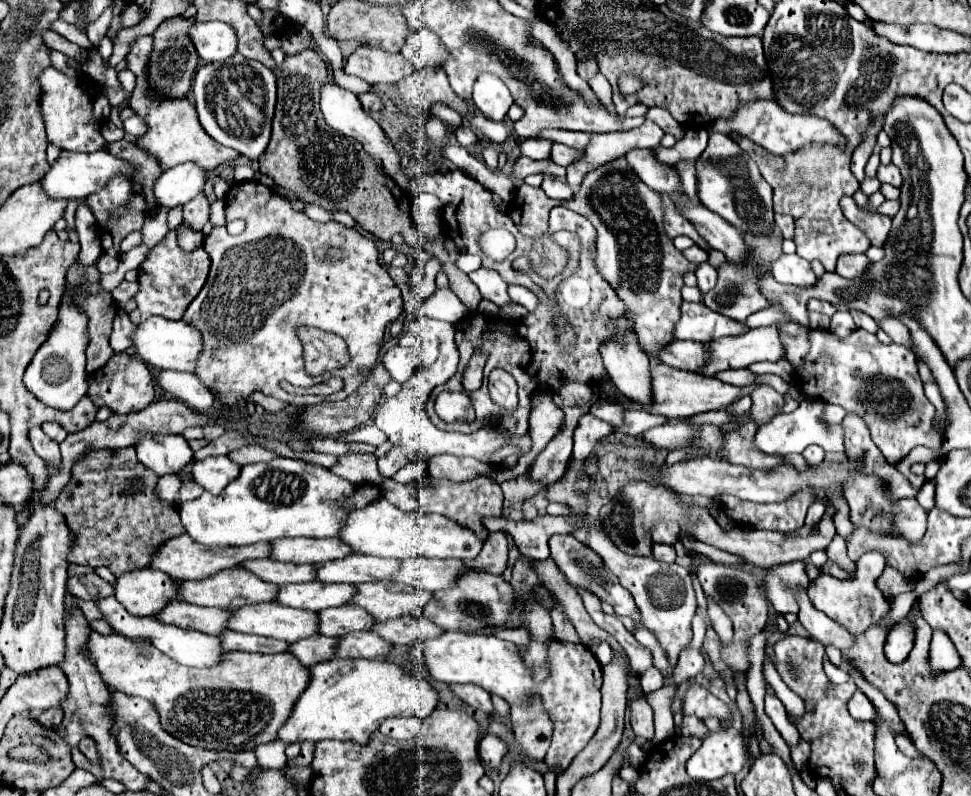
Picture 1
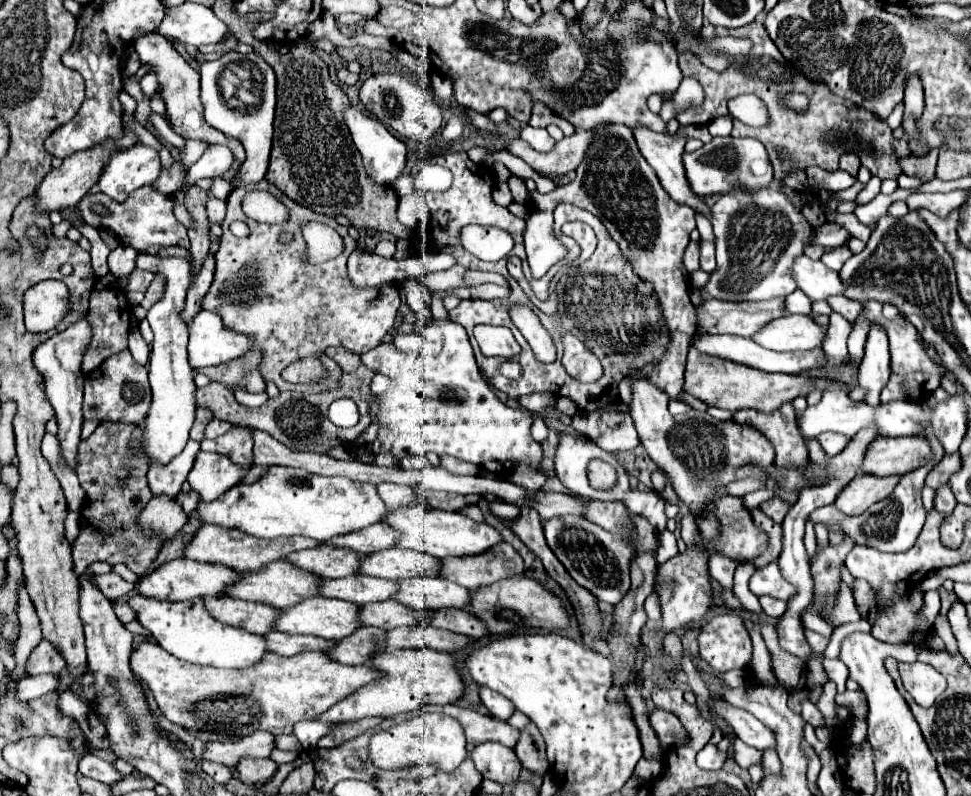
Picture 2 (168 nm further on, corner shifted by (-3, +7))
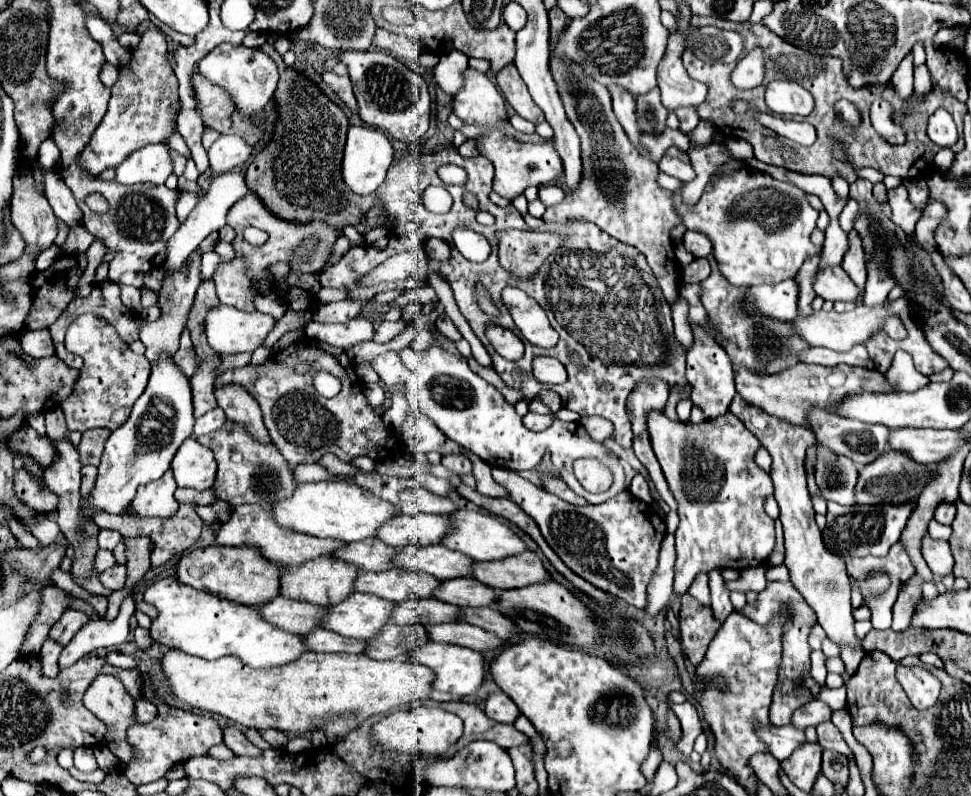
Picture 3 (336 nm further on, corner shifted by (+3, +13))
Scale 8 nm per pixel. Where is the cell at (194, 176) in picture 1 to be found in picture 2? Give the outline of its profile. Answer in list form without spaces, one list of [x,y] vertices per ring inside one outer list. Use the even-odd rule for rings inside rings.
[[[209,145],[207,151],[201,155],[201,159],[187,169],[183,185],[185,187],[197,185],[197,181],[203,177],[221,177],[231,165],[233,165],[233,155],[225,145]]]

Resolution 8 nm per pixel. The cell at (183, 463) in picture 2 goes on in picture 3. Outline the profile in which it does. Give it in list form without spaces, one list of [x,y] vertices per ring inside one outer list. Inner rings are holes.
[[[169,469],[159,481],[141,485],[141,487],[137,489],[137,495],[135,495],[133,503],[127,507],[127,513],[133,515],[133,517],[161,517],[161,519],[173,517],[173,515],[177,513],[177,507],[179,507],[179,503],[177,503],[175,497],[173,497],[175,489],[177,489],[177,485],[175,485],[175,479],[173,479],[173,471]]]

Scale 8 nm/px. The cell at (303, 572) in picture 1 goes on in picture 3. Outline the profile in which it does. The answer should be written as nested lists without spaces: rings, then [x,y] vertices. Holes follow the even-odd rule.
[[[373,537],[373,539],[343,545],[339,551],[335,551],[335,557],[357,565],[361,571],[387,571],[387,569],[395,569],[389,567],[389,559],[393,559],[393,551],[395,547],[389,547],[381,539]]]

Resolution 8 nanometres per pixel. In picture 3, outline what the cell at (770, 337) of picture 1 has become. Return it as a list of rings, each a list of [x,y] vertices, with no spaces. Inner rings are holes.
[[[887,299],[883,305],[867,307],[863,303],[857,303],[857,307],[849,313],[837,313],[837,311],[813,311],[809,317],[803,317],[801,313],[793,321],[793,327],[797,335],[801,335],[811,347],[827,347],[833,351],[849,351],[857,343],[865,343],[877,333],[887,333],[891,339],[905,339],[907,331],[901,323],[901,317],[891,309],[891,301]]]

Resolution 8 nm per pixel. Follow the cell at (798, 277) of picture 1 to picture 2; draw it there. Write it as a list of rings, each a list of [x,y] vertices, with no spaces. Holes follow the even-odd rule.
[[[799,255],[793,261],[793,277],[797,287],[811,299],[821,301],[831,295],[843,293],[843,283],[839,279],[839,273],[827,269],[821,261],[813,261],[807,255]]]

